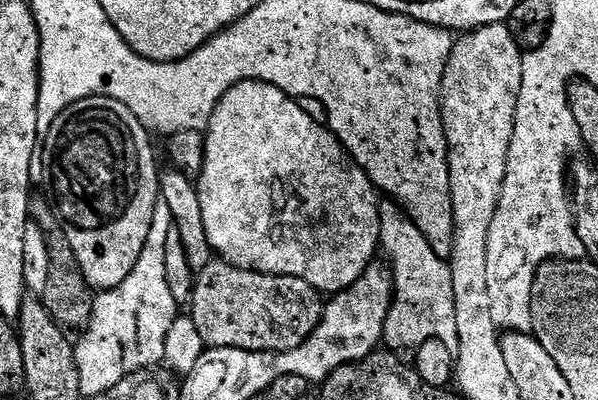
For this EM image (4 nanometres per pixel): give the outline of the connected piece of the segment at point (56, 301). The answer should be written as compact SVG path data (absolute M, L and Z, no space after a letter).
M34 197L30 201L31 220L37 223L44 233L44 241L48 243L48 281L40 292L40 298L48 313L63 329L70 333L78 333L90 324L95 292L88 285L76 261L76 253L72 253L72 245L68 245L68 237L58 222L53 206L45 198L42 199Z

